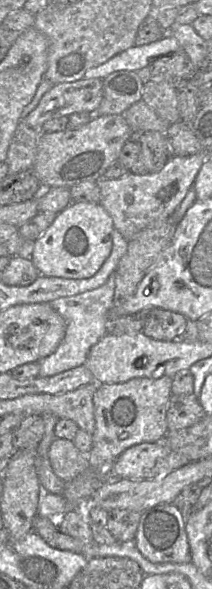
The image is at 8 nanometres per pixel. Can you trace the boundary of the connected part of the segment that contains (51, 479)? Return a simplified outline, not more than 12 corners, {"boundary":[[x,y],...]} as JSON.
{"boundary":[[42,415],[45,432],[35,468],[43,491],[62,495],[65,482],[54,472],[49,449],[59,418]]}

